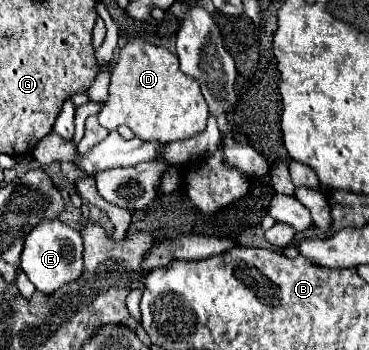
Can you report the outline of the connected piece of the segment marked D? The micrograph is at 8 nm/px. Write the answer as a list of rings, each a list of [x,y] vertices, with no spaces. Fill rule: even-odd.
[[[131,38],[121,48],[119,60],[113,66],[109,96],[97,118],[107,130],[117,130],[125,124],[141,140],[173,142],[203,132],[207,116],[207,102],[201,94],[199,82],[181,72],[177,56],[143,38]]]

